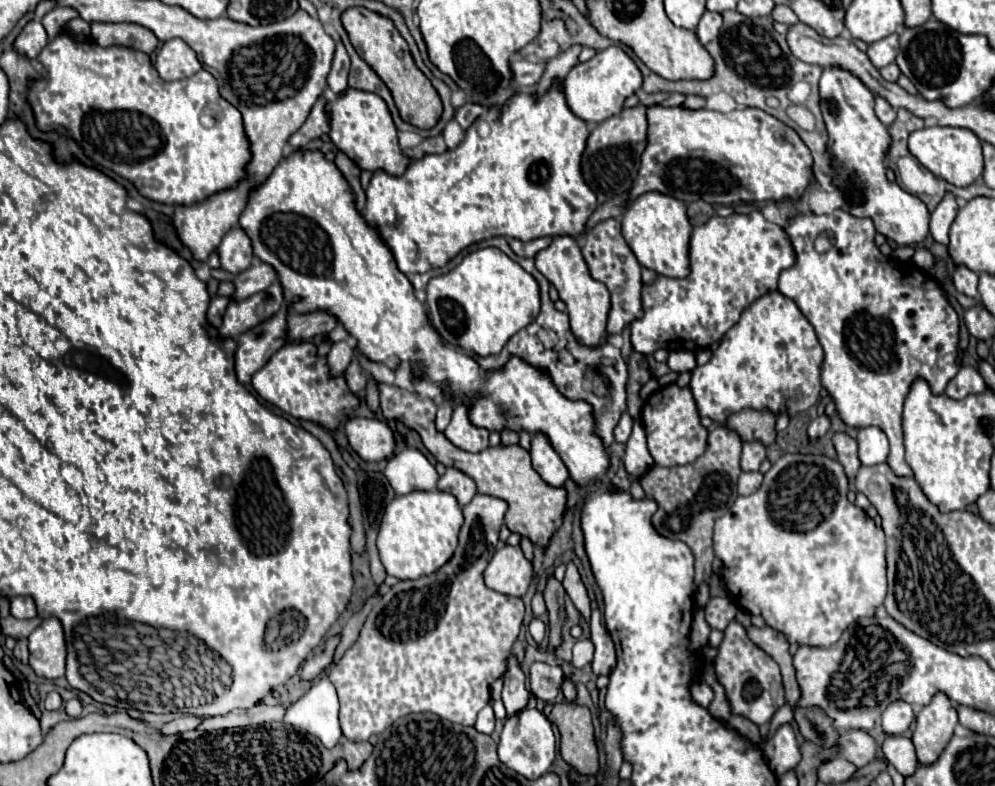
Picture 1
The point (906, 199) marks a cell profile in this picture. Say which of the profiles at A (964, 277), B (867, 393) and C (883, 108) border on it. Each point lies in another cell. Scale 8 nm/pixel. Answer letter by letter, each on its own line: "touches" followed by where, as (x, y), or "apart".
A: apart
B: touches (860, 217)
C: touches (877, 116)

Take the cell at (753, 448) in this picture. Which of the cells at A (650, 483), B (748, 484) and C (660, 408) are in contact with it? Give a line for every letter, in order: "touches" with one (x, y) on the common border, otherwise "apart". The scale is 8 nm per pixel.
A: touches (740, 457)
B: touches (750, 471)
C: apart

